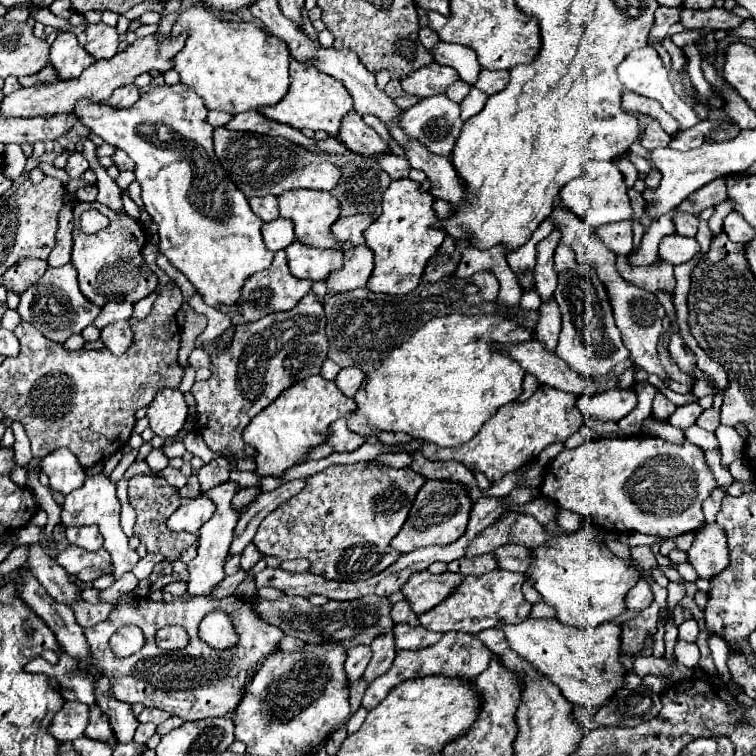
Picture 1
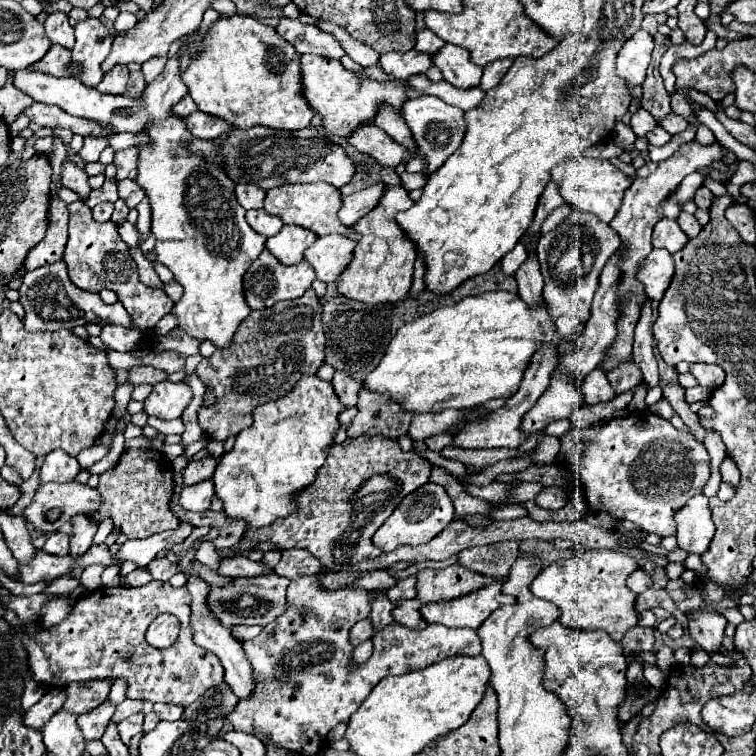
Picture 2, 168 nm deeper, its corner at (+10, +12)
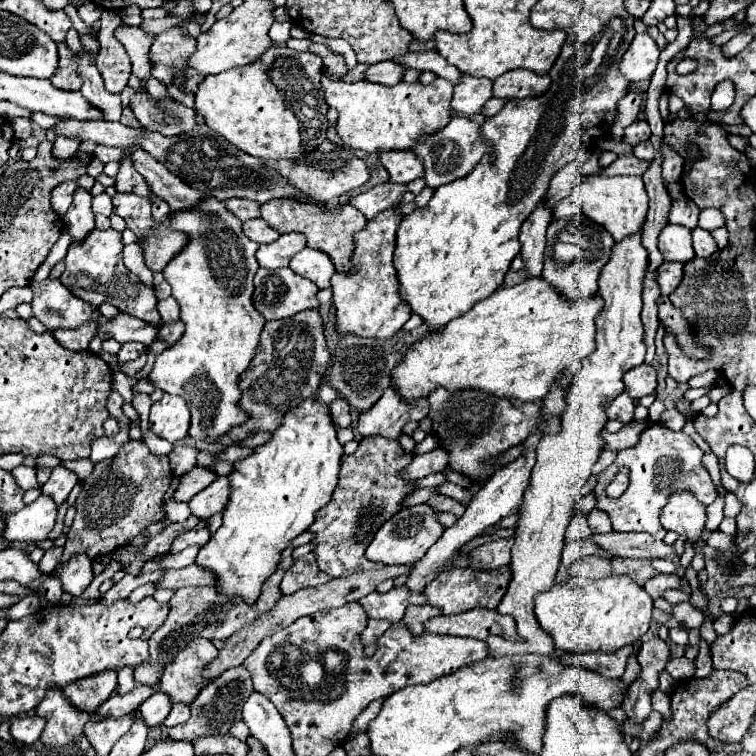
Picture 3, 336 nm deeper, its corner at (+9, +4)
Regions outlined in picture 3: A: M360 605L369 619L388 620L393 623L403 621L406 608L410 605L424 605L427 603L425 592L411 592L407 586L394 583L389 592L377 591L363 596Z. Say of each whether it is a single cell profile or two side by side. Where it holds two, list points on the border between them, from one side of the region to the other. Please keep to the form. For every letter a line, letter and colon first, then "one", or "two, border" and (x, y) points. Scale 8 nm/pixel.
A: one

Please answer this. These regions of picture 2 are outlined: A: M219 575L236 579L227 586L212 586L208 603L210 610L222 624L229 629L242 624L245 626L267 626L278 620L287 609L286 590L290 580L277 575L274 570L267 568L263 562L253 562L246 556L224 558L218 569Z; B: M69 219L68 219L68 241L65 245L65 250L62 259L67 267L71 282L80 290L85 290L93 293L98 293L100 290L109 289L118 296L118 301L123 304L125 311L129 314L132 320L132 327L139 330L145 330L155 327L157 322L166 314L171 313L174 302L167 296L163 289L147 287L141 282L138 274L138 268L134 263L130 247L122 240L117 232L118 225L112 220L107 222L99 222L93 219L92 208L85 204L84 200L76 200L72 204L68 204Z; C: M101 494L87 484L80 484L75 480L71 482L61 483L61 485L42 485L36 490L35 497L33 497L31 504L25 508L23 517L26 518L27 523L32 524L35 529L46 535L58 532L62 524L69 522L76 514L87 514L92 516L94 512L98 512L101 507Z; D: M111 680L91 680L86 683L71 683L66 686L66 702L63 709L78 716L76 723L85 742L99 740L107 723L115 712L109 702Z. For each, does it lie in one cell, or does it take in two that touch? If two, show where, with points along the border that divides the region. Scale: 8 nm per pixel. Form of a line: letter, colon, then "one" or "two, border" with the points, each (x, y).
A: two, border (273, 573), (241, 577), (236, 580)
B: one
C: one
D: two, border (107, 699), (97, 707), (78, 717)

